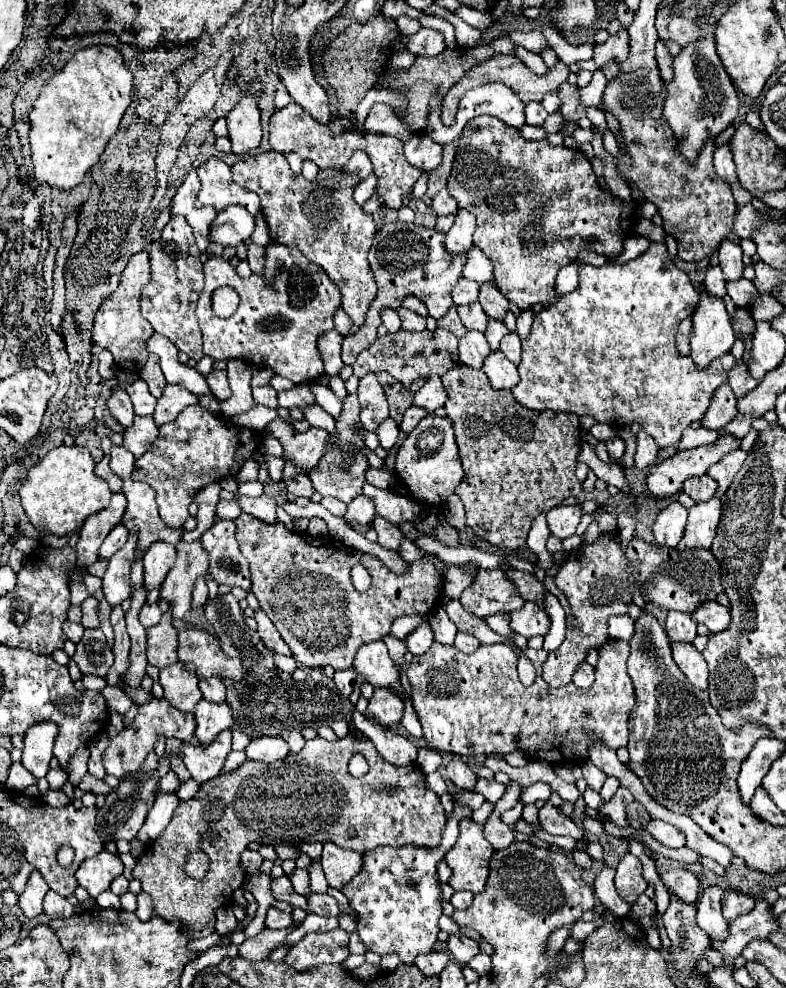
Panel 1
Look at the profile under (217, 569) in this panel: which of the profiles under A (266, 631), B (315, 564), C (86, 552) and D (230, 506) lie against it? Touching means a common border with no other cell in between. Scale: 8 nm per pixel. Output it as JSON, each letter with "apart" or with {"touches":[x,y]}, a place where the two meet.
{"A":"apart","B":{"touches":[243,555]},"C":"apart","D":{"touches":[227,518]}}

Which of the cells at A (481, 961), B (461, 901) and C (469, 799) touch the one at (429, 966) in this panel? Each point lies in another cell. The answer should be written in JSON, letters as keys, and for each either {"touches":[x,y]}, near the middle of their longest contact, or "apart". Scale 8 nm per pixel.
{"A":"apart","B":"apart","C":"apart"}

